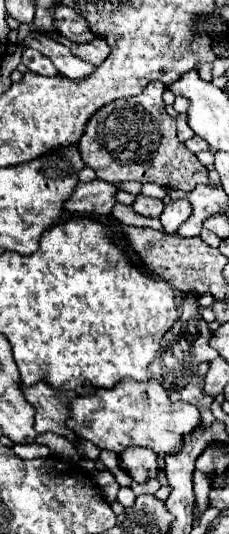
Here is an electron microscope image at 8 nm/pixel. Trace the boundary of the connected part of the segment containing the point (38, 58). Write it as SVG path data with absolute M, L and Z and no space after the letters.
M25 48L23 50L23 56L21 56L21 62L35 74L43 74L43 76L51 76L51 74L59 74L53 66L53 62L43 56L39 50L33 50L33 48Z

